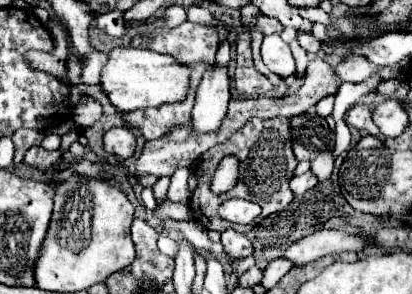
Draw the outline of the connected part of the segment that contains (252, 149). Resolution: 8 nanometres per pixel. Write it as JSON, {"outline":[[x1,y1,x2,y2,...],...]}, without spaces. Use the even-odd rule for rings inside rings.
{"outline":[[254,119,248,121,238,133,234,133,228,141,214,145,210,151,206,151,202,157,198,157,194,161,194,173,198,177,198,187,196,187,196,195,200,201,200,211,204,217,200,217,200,221,204,223,206,229,214,229,214,231,224,231,228,227,246,233,250,229,250,225,236,225,236,223,228,223,218,215,218,207,232,197,242,197,248,201,254,201,262,207,262,217,268,217,272,213,284,211,288,207,288,203,292,201,292,191,288,187,288,181,294,175,296,169,296,157,290,149,290,125,286,125,288,119],[226,155,234,155,238,159,242,159,242,179,238,181,238,185,224,193,224,195,214,195,210,191,210,179,216,171,216,165,220,163,222,157]]}

